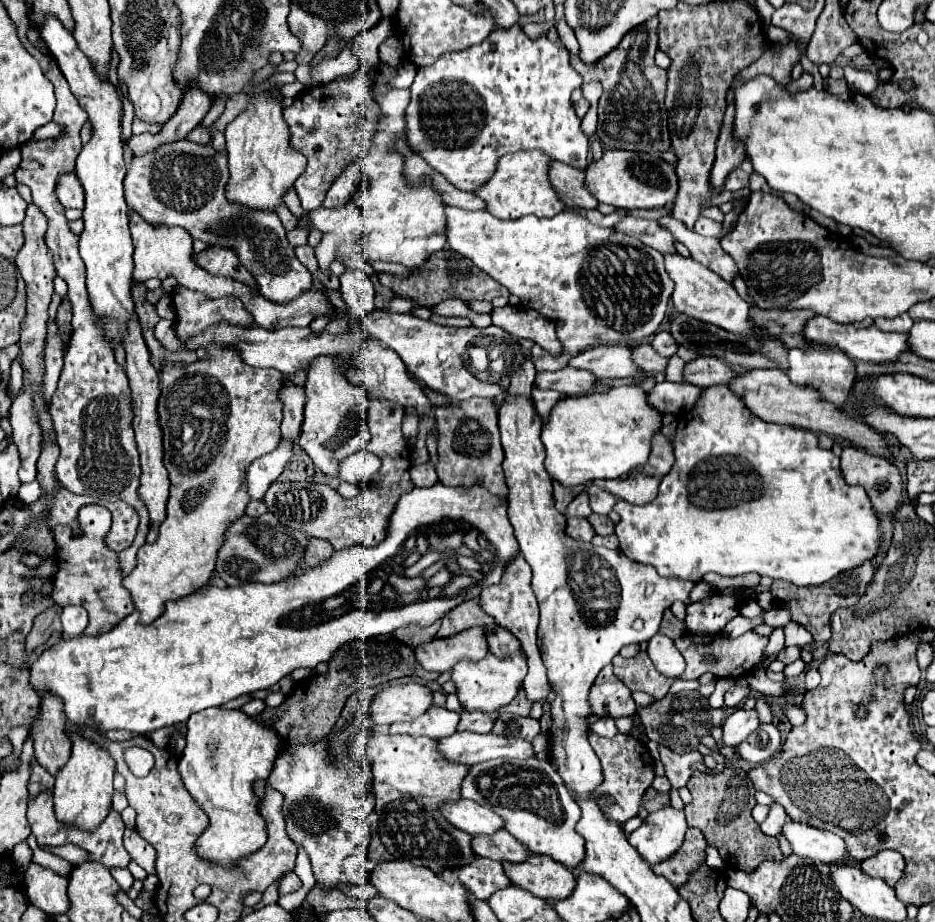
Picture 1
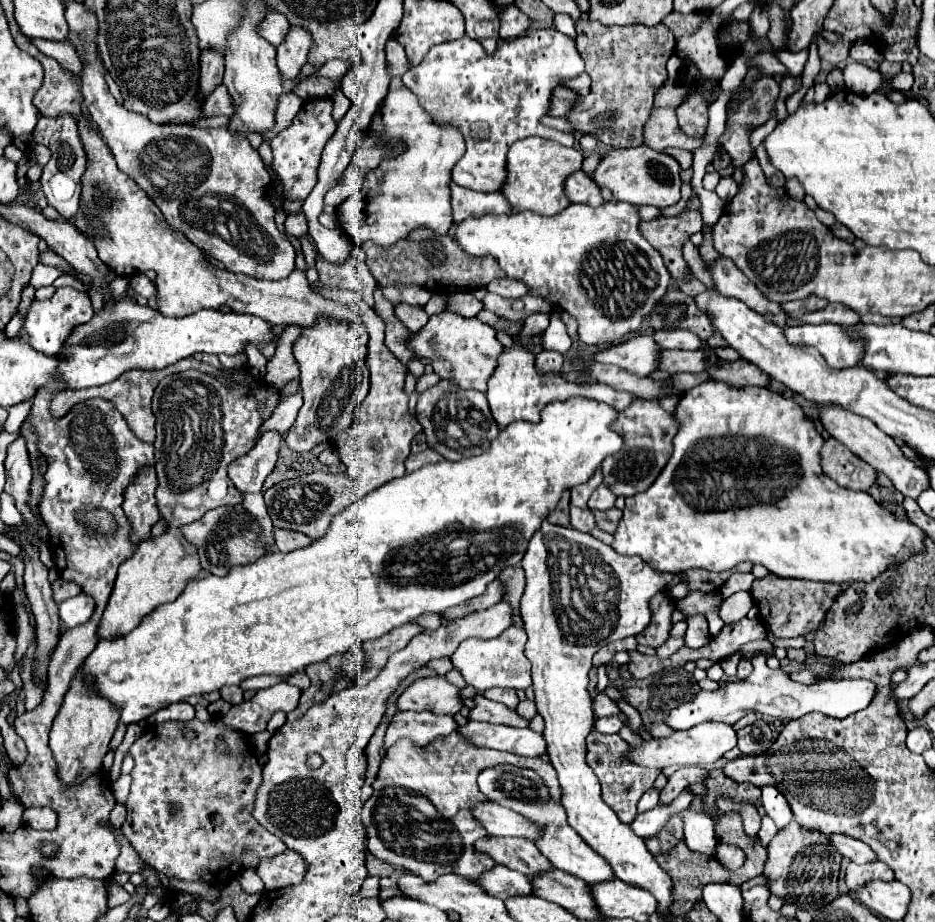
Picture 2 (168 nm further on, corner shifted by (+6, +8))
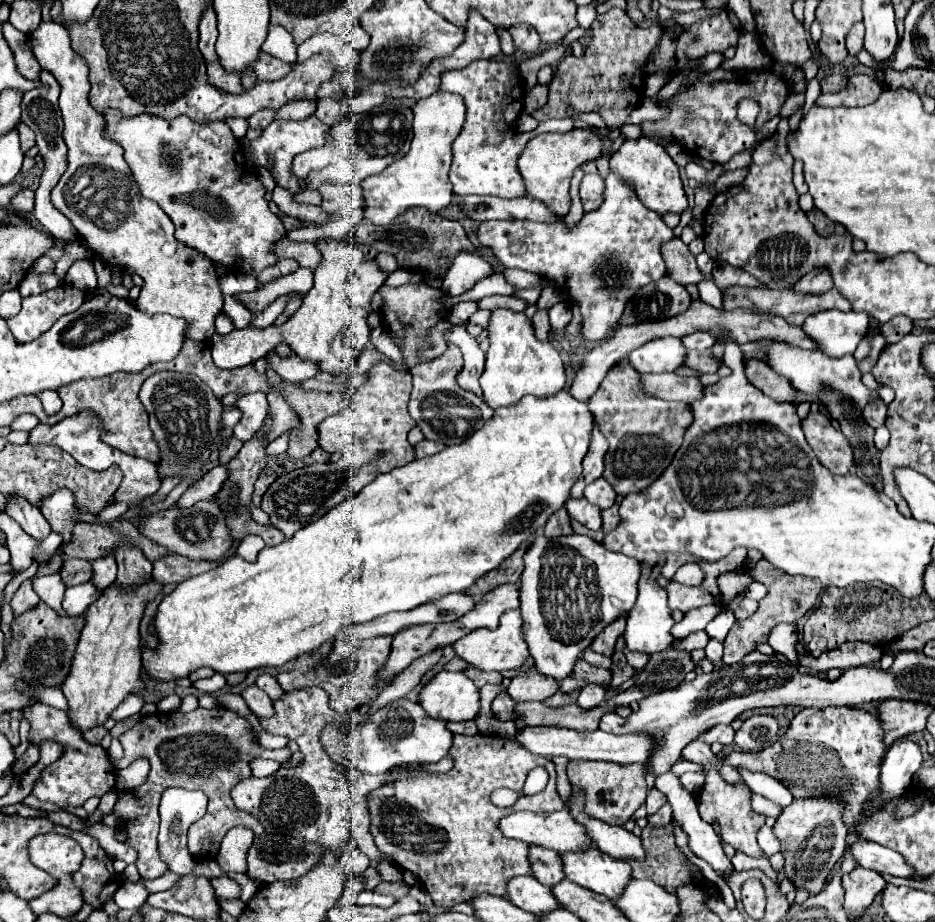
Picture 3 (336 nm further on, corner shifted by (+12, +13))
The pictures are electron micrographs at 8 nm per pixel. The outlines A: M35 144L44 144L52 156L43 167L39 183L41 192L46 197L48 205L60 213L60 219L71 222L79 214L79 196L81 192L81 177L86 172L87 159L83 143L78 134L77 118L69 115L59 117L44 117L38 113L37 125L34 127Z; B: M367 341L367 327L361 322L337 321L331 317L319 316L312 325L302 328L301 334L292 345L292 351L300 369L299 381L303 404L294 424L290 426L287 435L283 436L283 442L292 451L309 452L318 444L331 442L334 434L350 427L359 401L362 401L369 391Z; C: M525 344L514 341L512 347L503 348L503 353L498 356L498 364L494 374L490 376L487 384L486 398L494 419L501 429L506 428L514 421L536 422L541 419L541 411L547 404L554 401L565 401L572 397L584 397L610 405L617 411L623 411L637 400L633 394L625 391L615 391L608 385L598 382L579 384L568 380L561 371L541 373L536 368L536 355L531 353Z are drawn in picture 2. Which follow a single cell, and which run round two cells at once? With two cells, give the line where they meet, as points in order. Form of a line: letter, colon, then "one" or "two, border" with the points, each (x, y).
A: one
B: one
C: one

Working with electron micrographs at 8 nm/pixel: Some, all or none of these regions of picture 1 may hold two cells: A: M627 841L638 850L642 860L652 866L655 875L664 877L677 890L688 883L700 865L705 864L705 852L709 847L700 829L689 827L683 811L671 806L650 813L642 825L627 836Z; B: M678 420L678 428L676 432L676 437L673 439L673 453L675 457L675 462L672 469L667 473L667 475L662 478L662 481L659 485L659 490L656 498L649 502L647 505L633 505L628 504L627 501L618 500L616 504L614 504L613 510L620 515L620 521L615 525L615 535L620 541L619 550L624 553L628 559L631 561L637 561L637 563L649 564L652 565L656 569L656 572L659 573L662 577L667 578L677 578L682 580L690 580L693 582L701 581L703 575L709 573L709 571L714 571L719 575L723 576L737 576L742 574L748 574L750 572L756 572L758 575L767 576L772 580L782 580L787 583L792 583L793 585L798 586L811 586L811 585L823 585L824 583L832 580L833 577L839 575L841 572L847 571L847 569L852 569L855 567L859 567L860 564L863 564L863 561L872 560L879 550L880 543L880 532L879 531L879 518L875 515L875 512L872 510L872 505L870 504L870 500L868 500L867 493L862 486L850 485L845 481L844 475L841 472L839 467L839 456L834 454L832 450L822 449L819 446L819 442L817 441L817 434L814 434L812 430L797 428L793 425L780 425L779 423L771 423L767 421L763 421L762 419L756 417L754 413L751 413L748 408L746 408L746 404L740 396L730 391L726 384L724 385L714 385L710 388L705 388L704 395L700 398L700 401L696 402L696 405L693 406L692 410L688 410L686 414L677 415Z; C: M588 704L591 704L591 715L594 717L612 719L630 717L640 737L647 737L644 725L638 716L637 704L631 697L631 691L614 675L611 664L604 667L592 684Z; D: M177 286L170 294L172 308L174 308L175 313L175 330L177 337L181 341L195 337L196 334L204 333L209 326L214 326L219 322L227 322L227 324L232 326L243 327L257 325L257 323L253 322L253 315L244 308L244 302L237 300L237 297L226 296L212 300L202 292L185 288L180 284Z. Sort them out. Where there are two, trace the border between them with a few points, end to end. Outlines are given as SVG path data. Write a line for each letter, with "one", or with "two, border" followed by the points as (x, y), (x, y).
A: two, border (689, 827), (685, 831), (679, 847), (669, 857), (652, 866)
B: one
C: one
D: one

